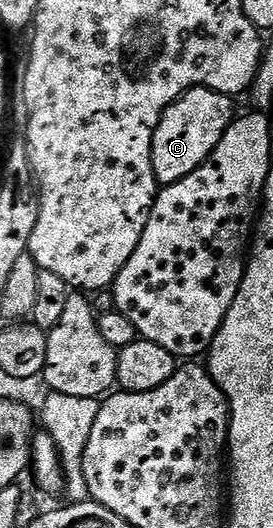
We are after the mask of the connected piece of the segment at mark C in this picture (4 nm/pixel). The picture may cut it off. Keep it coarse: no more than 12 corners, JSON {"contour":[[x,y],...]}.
{"contour":[[196,86],[164,109],[154,176],[173,186],[233,124],[227,94]]}

